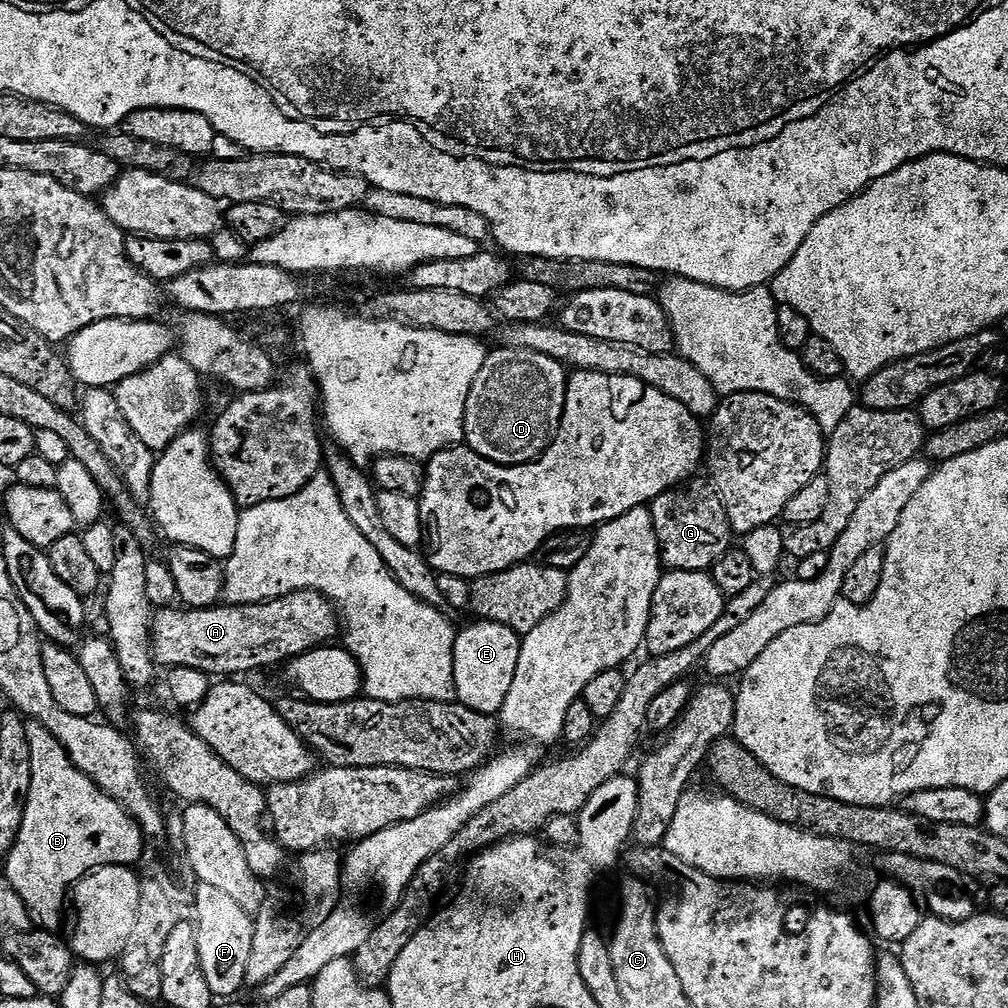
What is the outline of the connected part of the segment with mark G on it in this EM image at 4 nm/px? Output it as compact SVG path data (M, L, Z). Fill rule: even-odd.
M693 478L683 486L677 486L668 492L658 494L658 498L654 498L651 502L652 522L660 547L660 559L665 569L678 572L708 572L712 563L722 554L726 554L733 543L734 533L720 496L707 479L700 479Z

